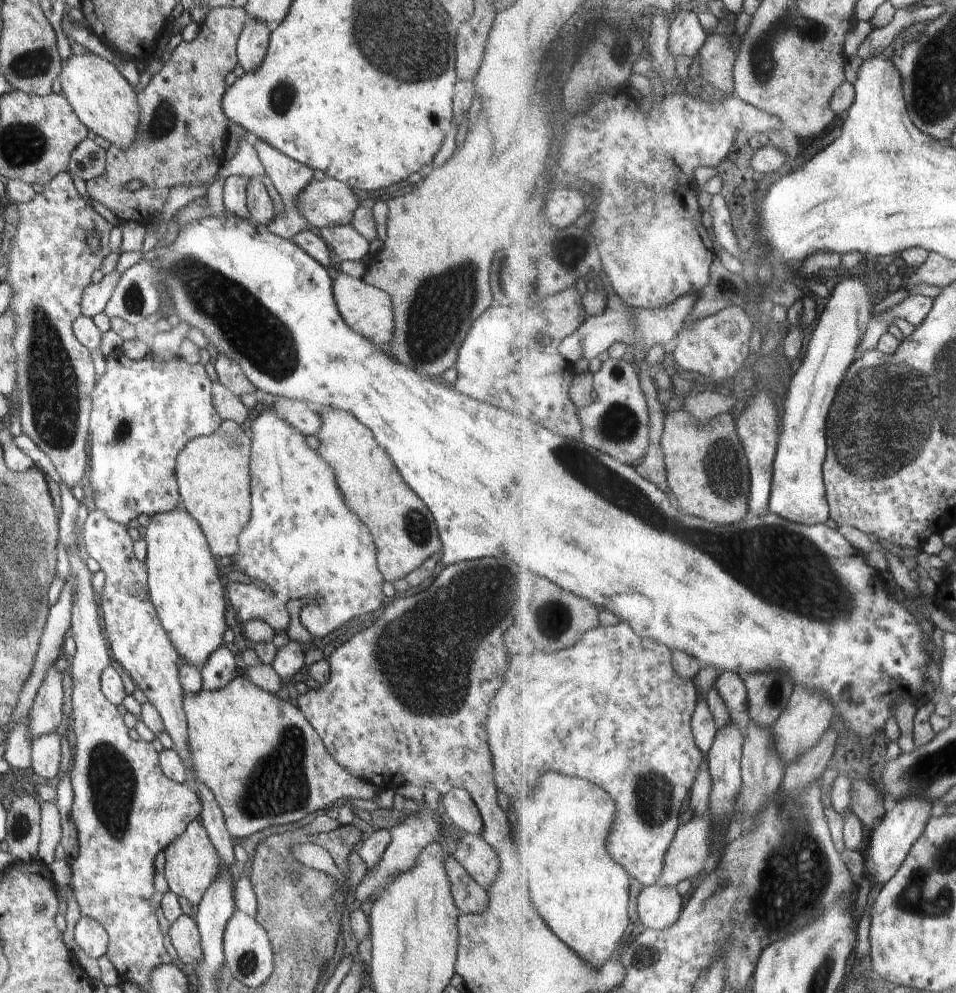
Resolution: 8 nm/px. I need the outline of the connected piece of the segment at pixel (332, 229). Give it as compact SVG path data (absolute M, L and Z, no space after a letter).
M334 225L315 230L338 261L362 260L370 253L370 243L352 225Z

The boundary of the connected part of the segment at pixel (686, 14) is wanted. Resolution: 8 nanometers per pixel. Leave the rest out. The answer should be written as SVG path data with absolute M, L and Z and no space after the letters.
M692 6L683 7L674 13L670 37L670 50L674 52L674 56L676 56L677 59L686 58L686 56L692 58L697 56L704 44L708 42L708 38L710 38L710 35L706 32L706 28L702 28L702 22L700 22L698 14L692 11Z

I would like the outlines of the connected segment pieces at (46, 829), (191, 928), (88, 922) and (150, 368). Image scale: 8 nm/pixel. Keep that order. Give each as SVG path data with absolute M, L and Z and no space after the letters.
M40 801L41 836L37 850L38 859L45 865L56 860L56 848L62 842L62 818L56 801Z
M186 915L180 916L169 927L170 940L184 964L197 965L202 960L202 944L195 920Z
M80 917L74 928L74 939L90 958L98 960L106 956L109 936L106 929L93 918Z
M120 347L105 356L105 360L104 374L97 377L91 395L90 484L96 495L97 509L106 512L110 520L127 527L139 515L156 516L180 506L177 456L193 438L216 432L223 420L214 408L213 382L203 364L191 365L178 356L171 361L163 361L151 352L142 360L131 360L122 354Z

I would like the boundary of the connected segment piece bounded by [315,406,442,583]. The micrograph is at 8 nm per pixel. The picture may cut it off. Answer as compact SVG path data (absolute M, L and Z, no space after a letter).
M334 407L318 408L322 424L315 436L320 446L315 450L334 468L336 484L342 492L344 502L356 512L356 516L372 532L376 545L377 567L388 582L404 579L412 570L430 558L442 552L442 542L436 522L431 512L422 504L422 500L404 484L400 472L388 458L388 452L376 444L374 436L364 424L346 410Z

